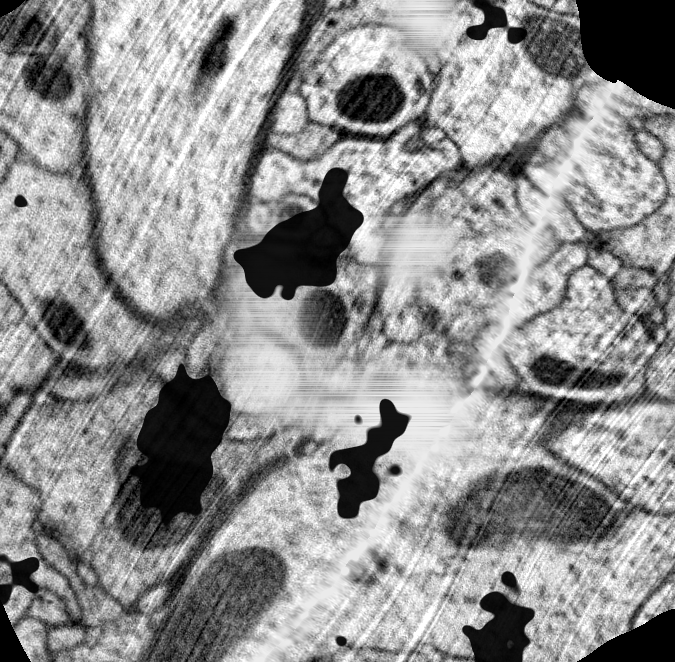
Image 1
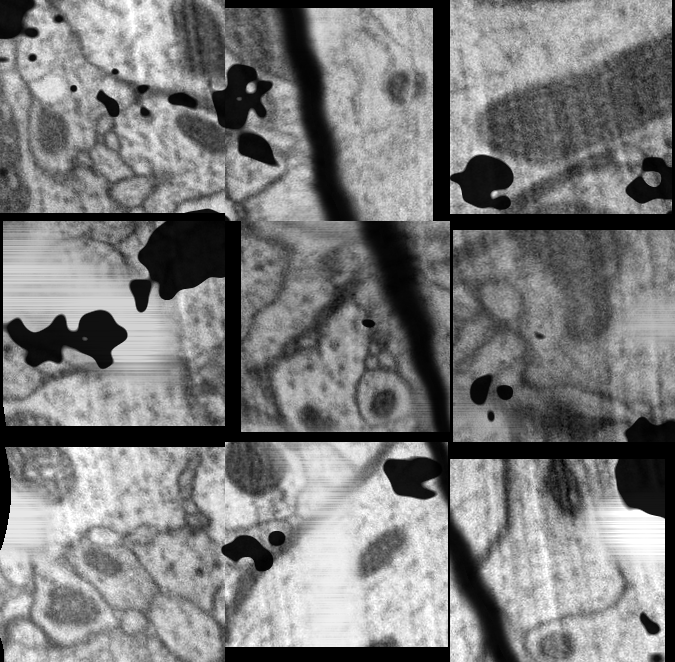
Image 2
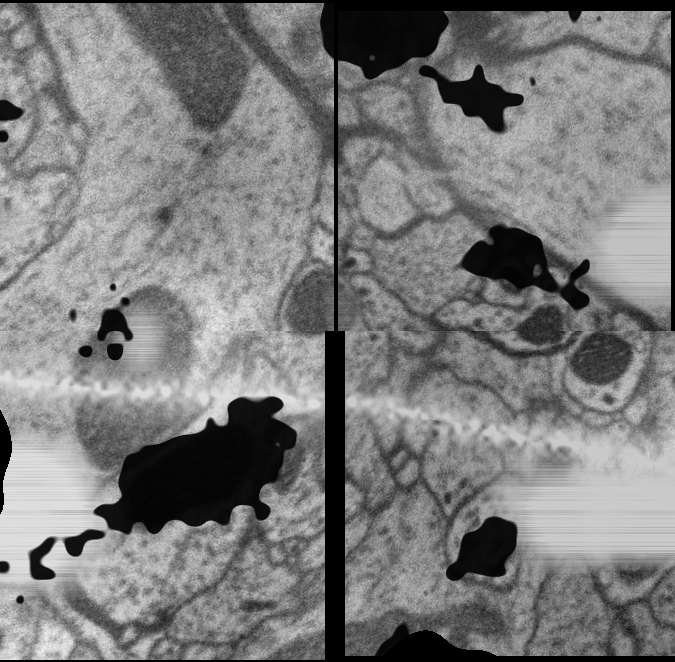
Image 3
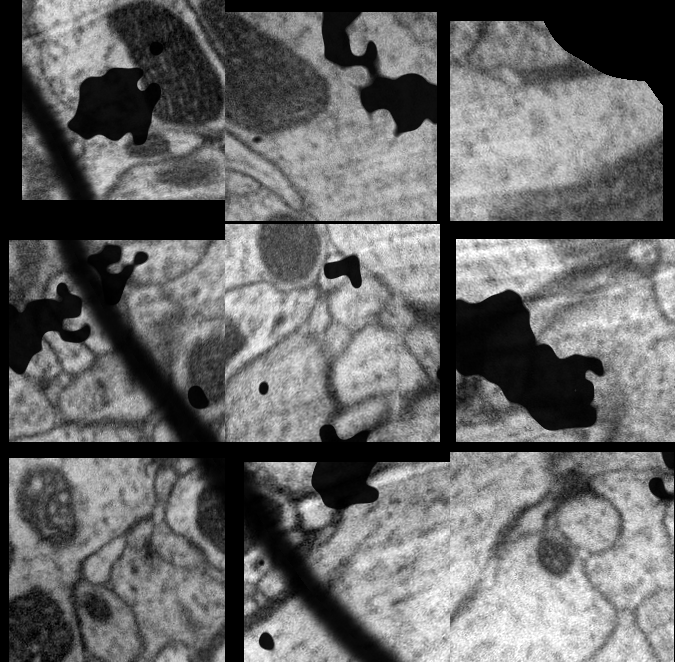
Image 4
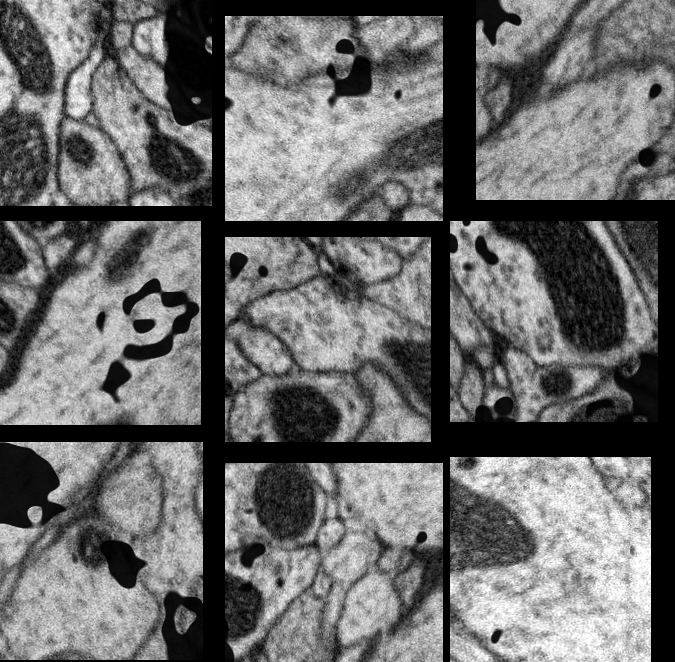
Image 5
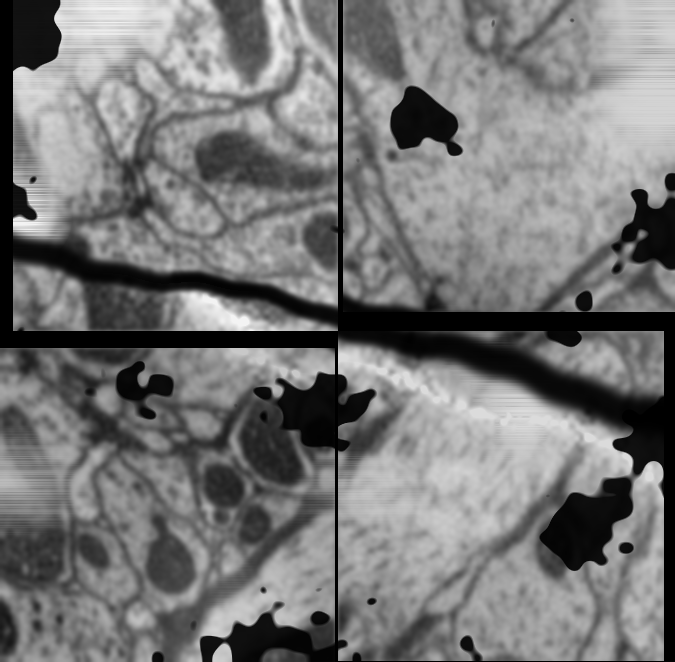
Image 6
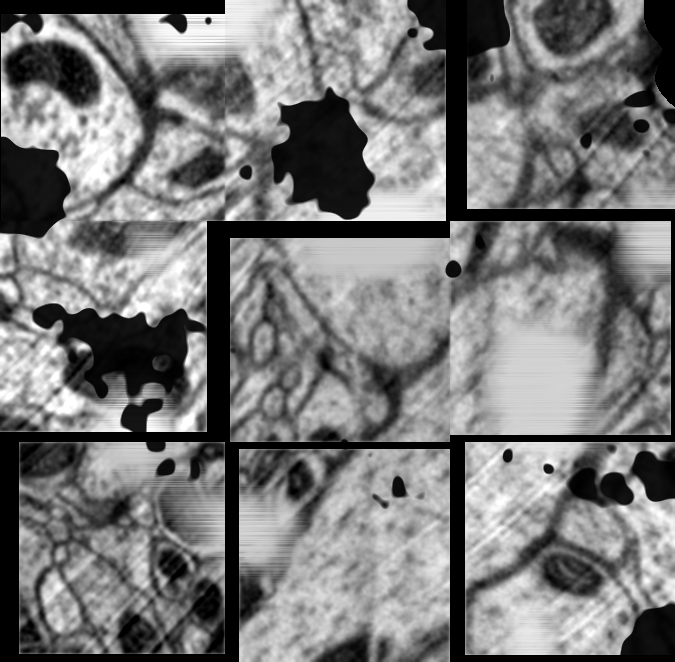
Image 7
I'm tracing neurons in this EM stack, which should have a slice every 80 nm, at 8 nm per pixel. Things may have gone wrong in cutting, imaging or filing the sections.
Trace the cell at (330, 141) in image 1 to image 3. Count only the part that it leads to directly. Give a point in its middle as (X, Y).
(590, 314)

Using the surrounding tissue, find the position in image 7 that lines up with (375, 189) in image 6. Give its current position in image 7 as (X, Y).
(255, 249)

